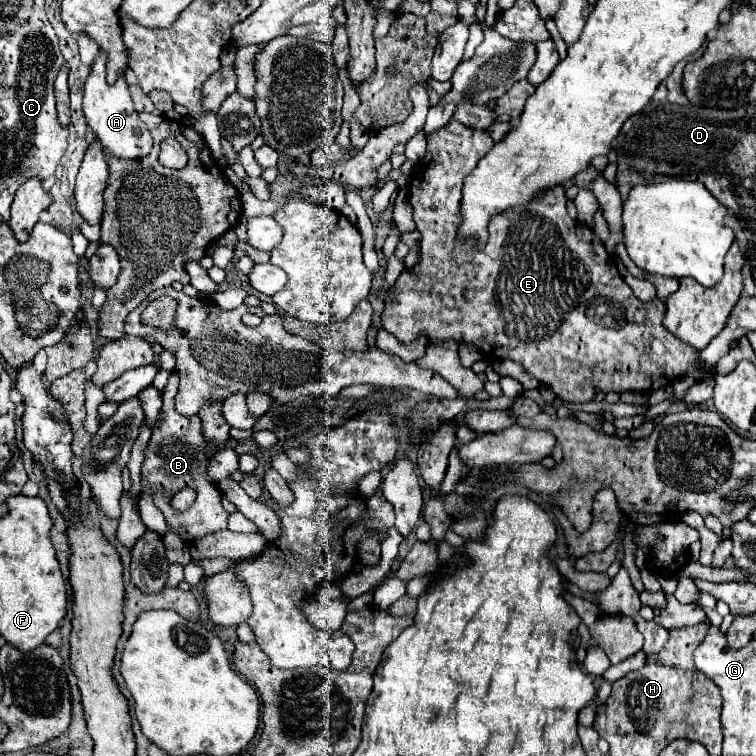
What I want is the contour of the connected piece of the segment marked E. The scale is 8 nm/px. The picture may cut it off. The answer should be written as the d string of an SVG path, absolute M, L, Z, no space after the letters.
M451 119L447 125L437 129L435 133L427 135L425 139L427 139L427 153L425 153L425 157L421 161L417 161L417 165L413 165L411 187L409 187L409 201L413 205L413 219L417 223L417 231L421 233L421 251L419 251L421 261L413 269L405 269L401 273L401 277L397 279L397 283L395 283L395 287L391 291L395 301L385 303L385 311L381 313L381 327L385 331L393 333L403 343L411 343L413 339L419 337L421 331L427 333L431 343L441 343L441 341L447 341L447 339L455 339L455 341L461 341L461 343L471 343L489 359L511 359L511 361L521 363L525 371L529 371L543 385L553 389L553 393L557 397L561 397L565 401L577 401L577 403L593 401L593 397L599 391L603 391L603 393L607 393L607 391L615 391L615 393L639 391L639 393L643 393L643 391L647 391L647 393L651 393L651 391L657 391L661 387L671 385L673 381L677 381L683 375L689 375L689 373L697 371L697 365L699 365L697 349L691 349L681 339L675 339L675 335L667 333L667 329L661 323L663 315L665 315L665 303L661 299L653 299L649 303L643 303L633 295L631 287L623 281L623 277L617 271L617 265L611 261L609 253L605 251L603 241L587 225L583 225L583 223L579 223L579 221L575 221L575 219L571 219L567 215L567 209L565 209L567 197L565 197L563 187L555 185L555 187L551 187L551 189L547 189L543 193L537 193L527 207L509 207L501 215L491 217L489 227L487 227L489 239L487 239L483 249L477 247L475 239L459 239L457 233L459 233L459 225L461 225L461 183L477 166L481 157L493 147L493 139L489 137L487 131L471 129L471 127L467 127L467 125L463 125L463 123L455 121L455 119Z

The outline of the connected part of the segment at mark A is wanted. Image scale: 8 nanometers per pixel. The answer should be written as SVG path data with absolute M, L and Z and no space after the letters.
M99 53L95 65L91 67L89 79L85 83L85 95L83 95L83 113L87 119L89 129L95 133L97 141L101 143L103 151L107 155L113 155L117 159L141 159L145 157L151 147L153 147L153 139L151 133L147 131L145 123L139 119L127 83L123 77L119 77L119 81L115 85L109 85L105 79L105 55Z

